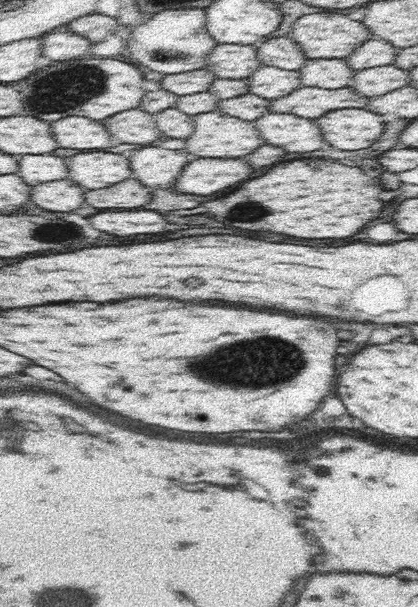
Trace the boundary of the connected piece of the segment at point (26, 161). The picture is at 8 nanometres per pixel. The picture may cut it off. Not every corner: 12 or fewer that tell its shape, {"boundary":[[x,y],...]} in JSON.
{"boundary":[[23,155],[17,173],[31,187],[65,180],[68,160]]}

